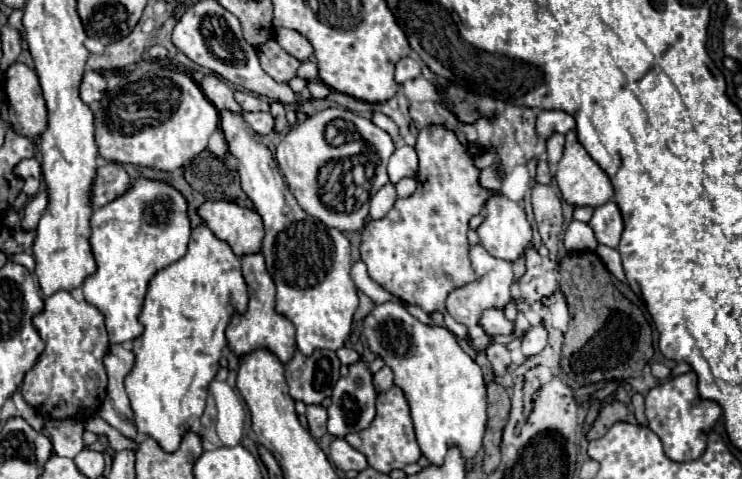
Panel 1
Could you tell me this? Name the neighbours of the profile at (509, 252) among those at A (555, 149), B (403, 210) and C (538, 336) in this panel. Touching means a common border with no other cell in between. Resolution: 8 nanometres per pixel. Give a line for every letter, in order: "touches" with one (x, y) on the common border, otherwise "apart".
A: apart
B: touches (487, 201)
C: apart

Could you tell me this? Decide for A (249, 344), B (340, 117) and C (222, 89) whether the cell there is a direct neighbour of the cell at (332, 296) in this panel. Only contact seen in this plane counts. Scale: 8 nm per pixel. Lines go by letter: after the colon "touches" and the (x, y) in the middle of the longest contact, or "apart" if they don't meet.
A: touches (274, 300)
B: touches (299, 203)
C: touches (231, 111)

